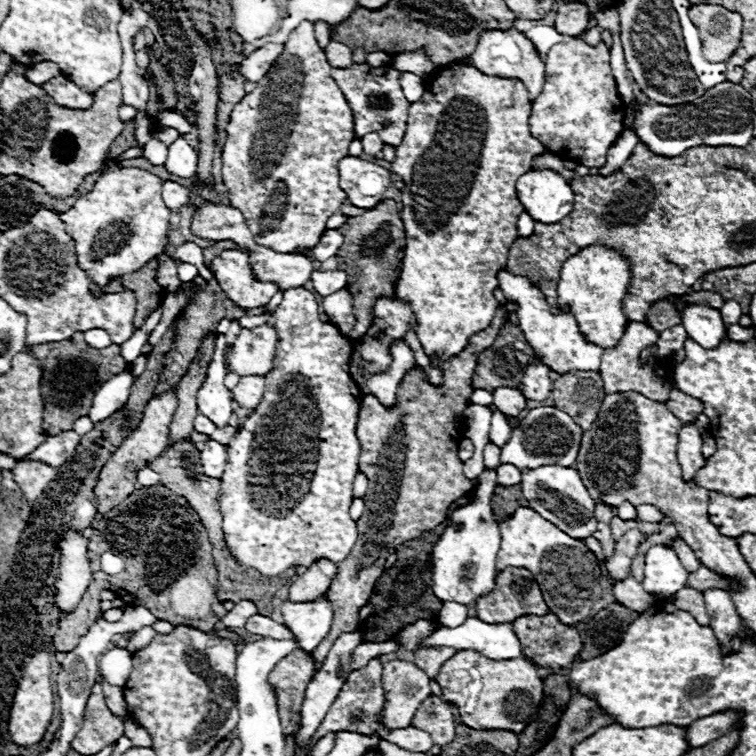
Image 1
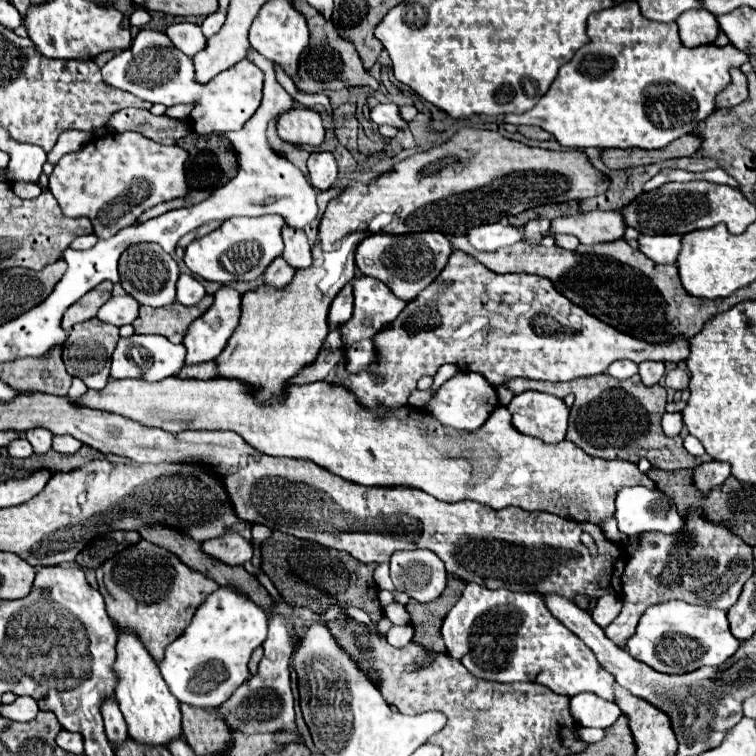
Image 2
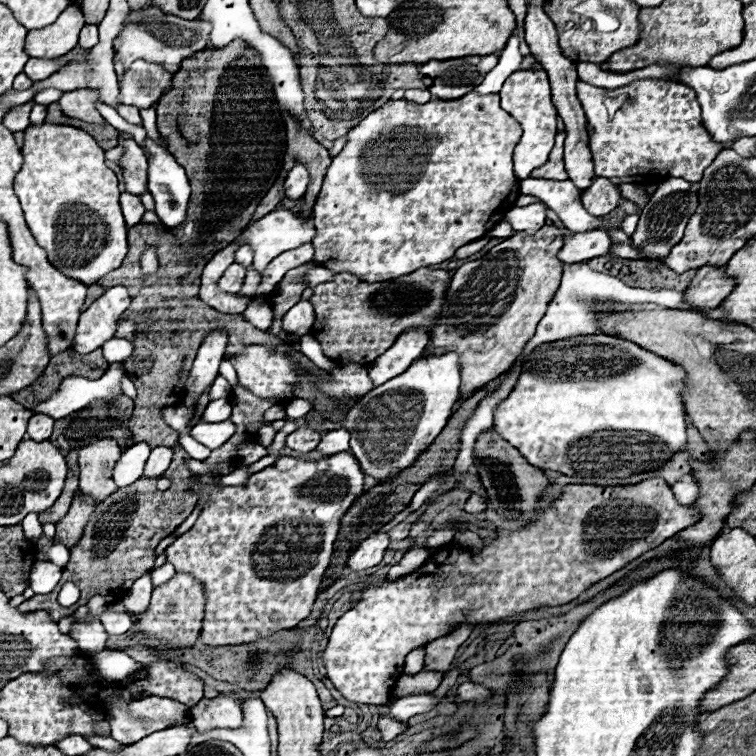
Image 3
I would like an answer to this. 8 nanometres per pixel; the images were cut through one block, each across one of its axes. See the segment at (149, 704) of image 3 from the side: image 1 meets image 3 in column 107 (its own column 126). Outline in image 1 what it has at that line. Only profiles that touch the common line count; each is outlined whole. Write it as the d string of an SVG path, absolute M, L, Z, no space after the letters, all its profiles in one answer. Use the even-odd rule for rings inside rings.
M100 678L98 682L102 684L102 692L104 692L104 698L106 698L108 708L110 708L116 716L126 718L126 716L128 716L128 712L126 712L126 702L124 702L122 688L120 688L120 686L110 686L104 678Z

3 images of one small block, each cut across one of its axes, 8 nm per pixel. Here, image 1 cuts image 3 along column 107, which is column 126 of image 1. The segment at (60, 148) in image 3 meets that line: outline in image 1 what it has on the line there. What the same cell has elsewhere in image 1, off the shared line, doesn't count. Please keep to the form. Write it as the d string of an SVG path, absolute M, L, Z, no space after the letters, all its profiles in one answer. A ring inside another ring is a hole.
M108 160L100 168L102 176L96 180L94 188L86 196L78 198L70 210L60 214L60 220L66 224L66 234L76 242L78 264L80 268L84 268L86 274L90 274L90 292L94 296L100 296L112 278L132 274L144 264L148 264L152 258L164 254L164 246L170 232L170 208L166 208L166 204L162 202L162 178L142 168L120 168L118 164L120 162L116 160Z

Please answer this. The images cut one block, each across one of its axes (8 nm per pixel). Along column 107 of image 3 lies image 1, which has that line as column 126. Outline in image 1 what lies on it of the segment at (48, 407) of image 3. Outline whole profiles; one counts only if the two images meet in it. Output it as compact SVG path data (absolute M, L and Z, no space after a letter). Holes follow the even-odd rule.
M120 372L118 376L114 376L106 384L102 384L102 388L98 388L98 392L94 396L88 418L96 424L96 422L108 418L110 414L118 412L130 396L132 382L134 382L134 376L130 372Z

